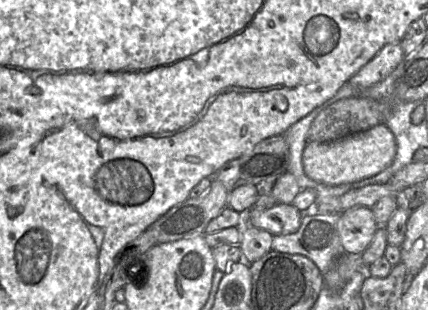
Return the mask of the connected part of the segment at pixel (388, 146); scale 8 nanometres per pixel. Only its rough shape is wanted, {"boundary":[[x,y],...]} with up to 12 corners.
{"boundary":[[379,124],[332,142],[307,142],[302,163],[327,185],[392,164],[394,134]]}

